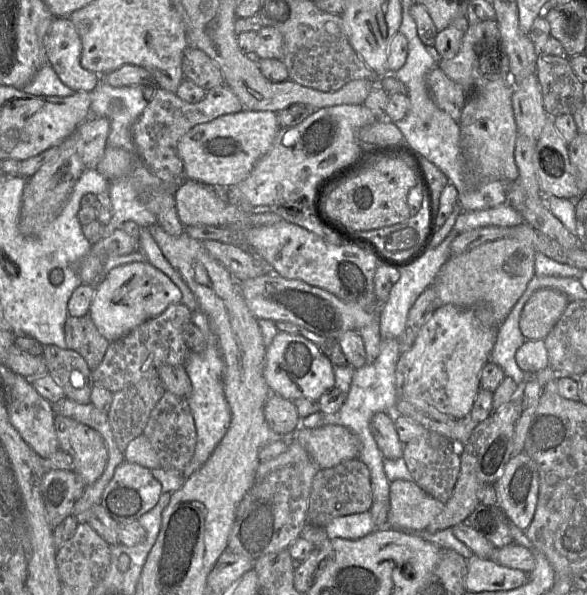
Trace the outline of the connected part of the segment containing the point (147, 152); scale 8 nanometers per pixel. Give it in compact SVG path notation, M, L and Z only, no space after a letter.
M225 84L206 91L205 96L197 103L187 103L176 94L156 86L153 98L148 101L132 127L132 138L145 166L165 185L178 187L185 180L183 164L177 153L177 144L181 137L195 125L241 110L239 99Z

